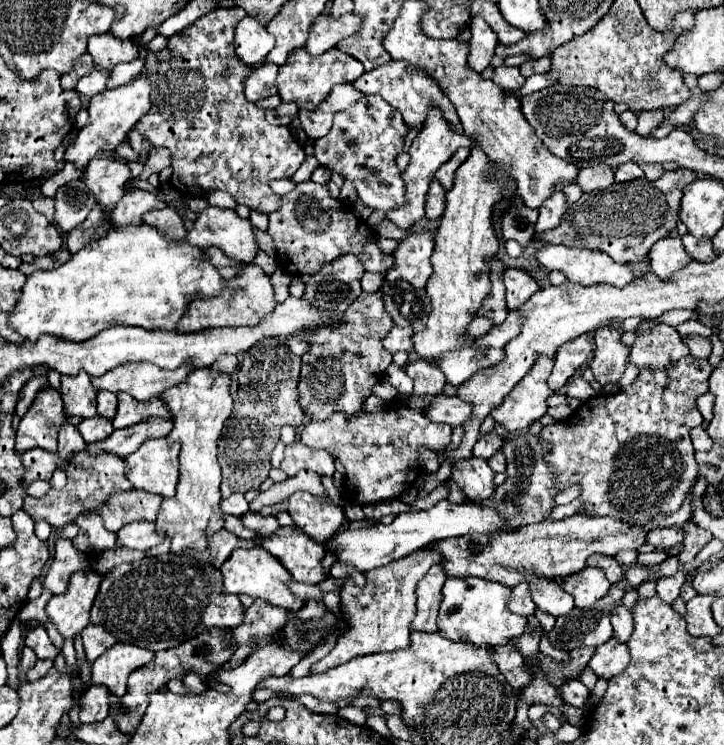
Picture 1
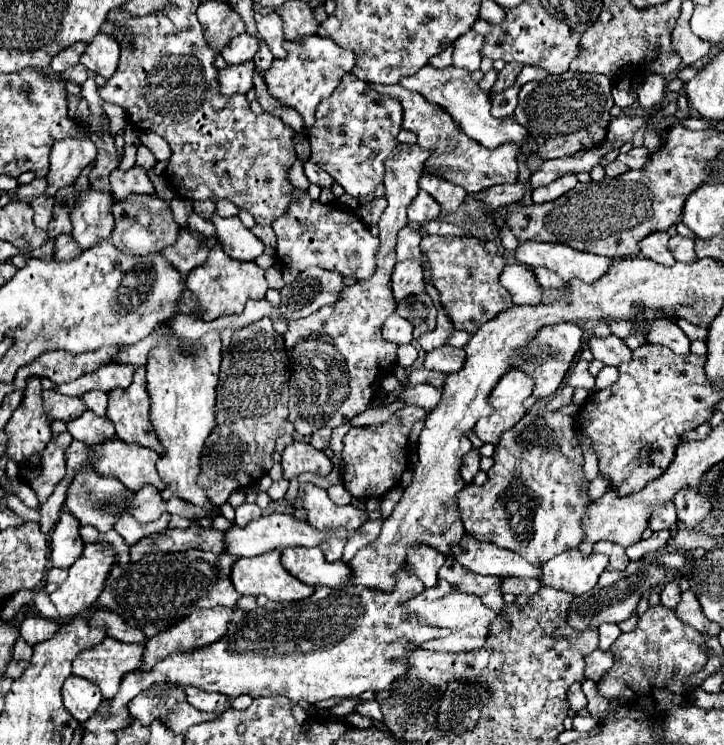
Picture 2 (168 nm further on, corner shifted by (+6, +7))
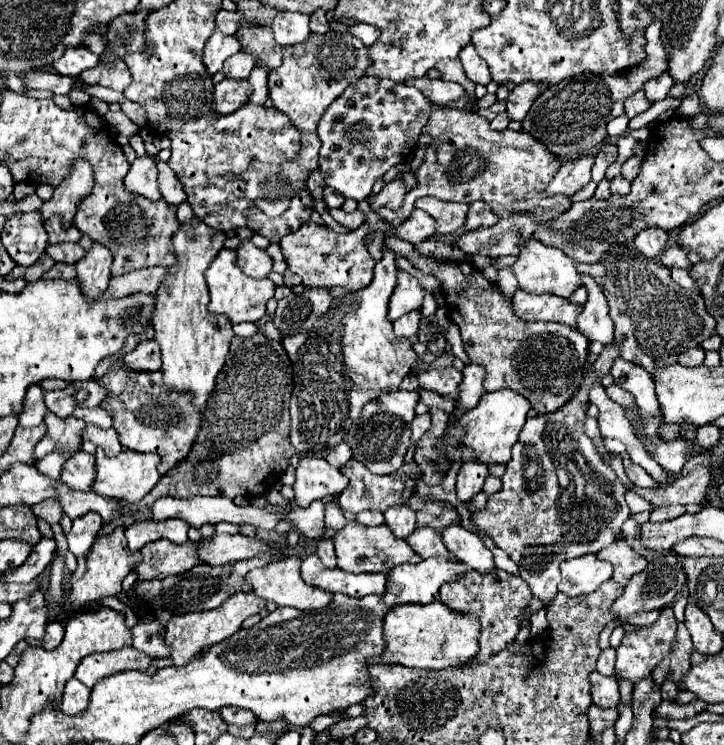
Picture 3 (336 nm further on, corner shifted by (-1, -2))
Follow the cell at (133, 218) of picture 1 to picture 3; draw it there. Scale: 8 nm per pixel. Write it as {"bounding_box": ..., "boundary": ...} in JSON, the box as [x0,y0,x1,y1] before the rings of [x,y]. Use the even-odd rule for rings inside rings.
{"bounding_box":[124,157,160,199],"boundary":[[[140,157],[132,163],[126,179],[124,179],[126,191],[134,195],[142,195],[146,199],[160,199],[160,187],[158,187],[158,169],[152,157]]]}

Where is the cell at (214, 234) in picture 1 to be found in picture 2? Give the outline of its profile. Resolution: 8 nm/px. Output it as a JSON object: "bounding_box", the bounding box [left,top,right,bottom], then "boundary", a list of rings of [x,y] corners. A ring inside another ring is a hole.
{"bounding_box":[211,214,263,260],"boundary":[[[215,214],[211,222],[217,228],[217,240],[231,258],[255,260],[263,254],[263,242],[251,230],[247,230],[239,218],[221,218]]]}

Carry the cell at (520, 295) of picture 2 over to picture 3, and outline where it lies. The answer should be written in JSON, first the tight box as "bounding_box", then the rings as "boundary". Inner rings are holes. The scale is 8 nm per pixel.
{"bounding_box":[512,287,582,327],"boundary":[[[516,287],[512,305],[524,321],[556,321],[568,327],[576,327],[576,317],[582,311],[582,305],[570,303],[564,297],[556,297],[550,293],[536,295],[520,287]]]}

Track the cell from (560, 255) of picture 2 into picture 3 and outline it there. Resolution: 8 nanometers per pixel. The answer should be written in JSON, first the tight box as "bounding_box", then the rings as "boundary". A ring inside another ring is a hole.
{"bounding_box":[512,241,582,297],"boundary":[[[540,241],[528,243],[528,247],[524,247],[524,251],[520,251],[512,269],[518,279],[518,285],[532,293],[552,293],[558,297],[570,297],[578,287],[582,287],[580,273],[576,271],[576,261],[572,257],[564,255],[560,249],[548,247]]]}

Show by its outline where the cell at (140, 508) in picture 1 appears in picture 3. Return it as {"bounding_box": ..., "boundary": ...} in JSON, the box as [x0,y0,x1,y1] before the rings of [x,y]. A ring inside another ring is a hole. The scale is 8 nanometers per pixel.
{"bounding_box":[60,451,96,491],"boundary":[[[78,451],[62,469],[60,481],[74,491],[90,491],[96,477],[96,459],[90,453]]]}

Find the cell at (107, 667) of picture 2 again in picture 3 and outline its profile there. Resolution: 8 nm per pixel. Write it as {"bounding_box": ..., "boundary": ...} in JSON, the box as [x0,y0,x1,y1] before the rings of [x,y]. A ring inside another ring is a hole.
{"bounding_box":[74,647,158,687],"boundary":[[[124,647],[124,649],[118,649],[118,651],[94,653],[94,655],[84,657],[80,661],[74,677],[80,679],[86,687],[94,687],[100,679],[114,675],[118,671],[128,671],[128,669],[146,671],[148,675],[154,675],[158,671],[150,657],[136,651],[134,647]]]}

